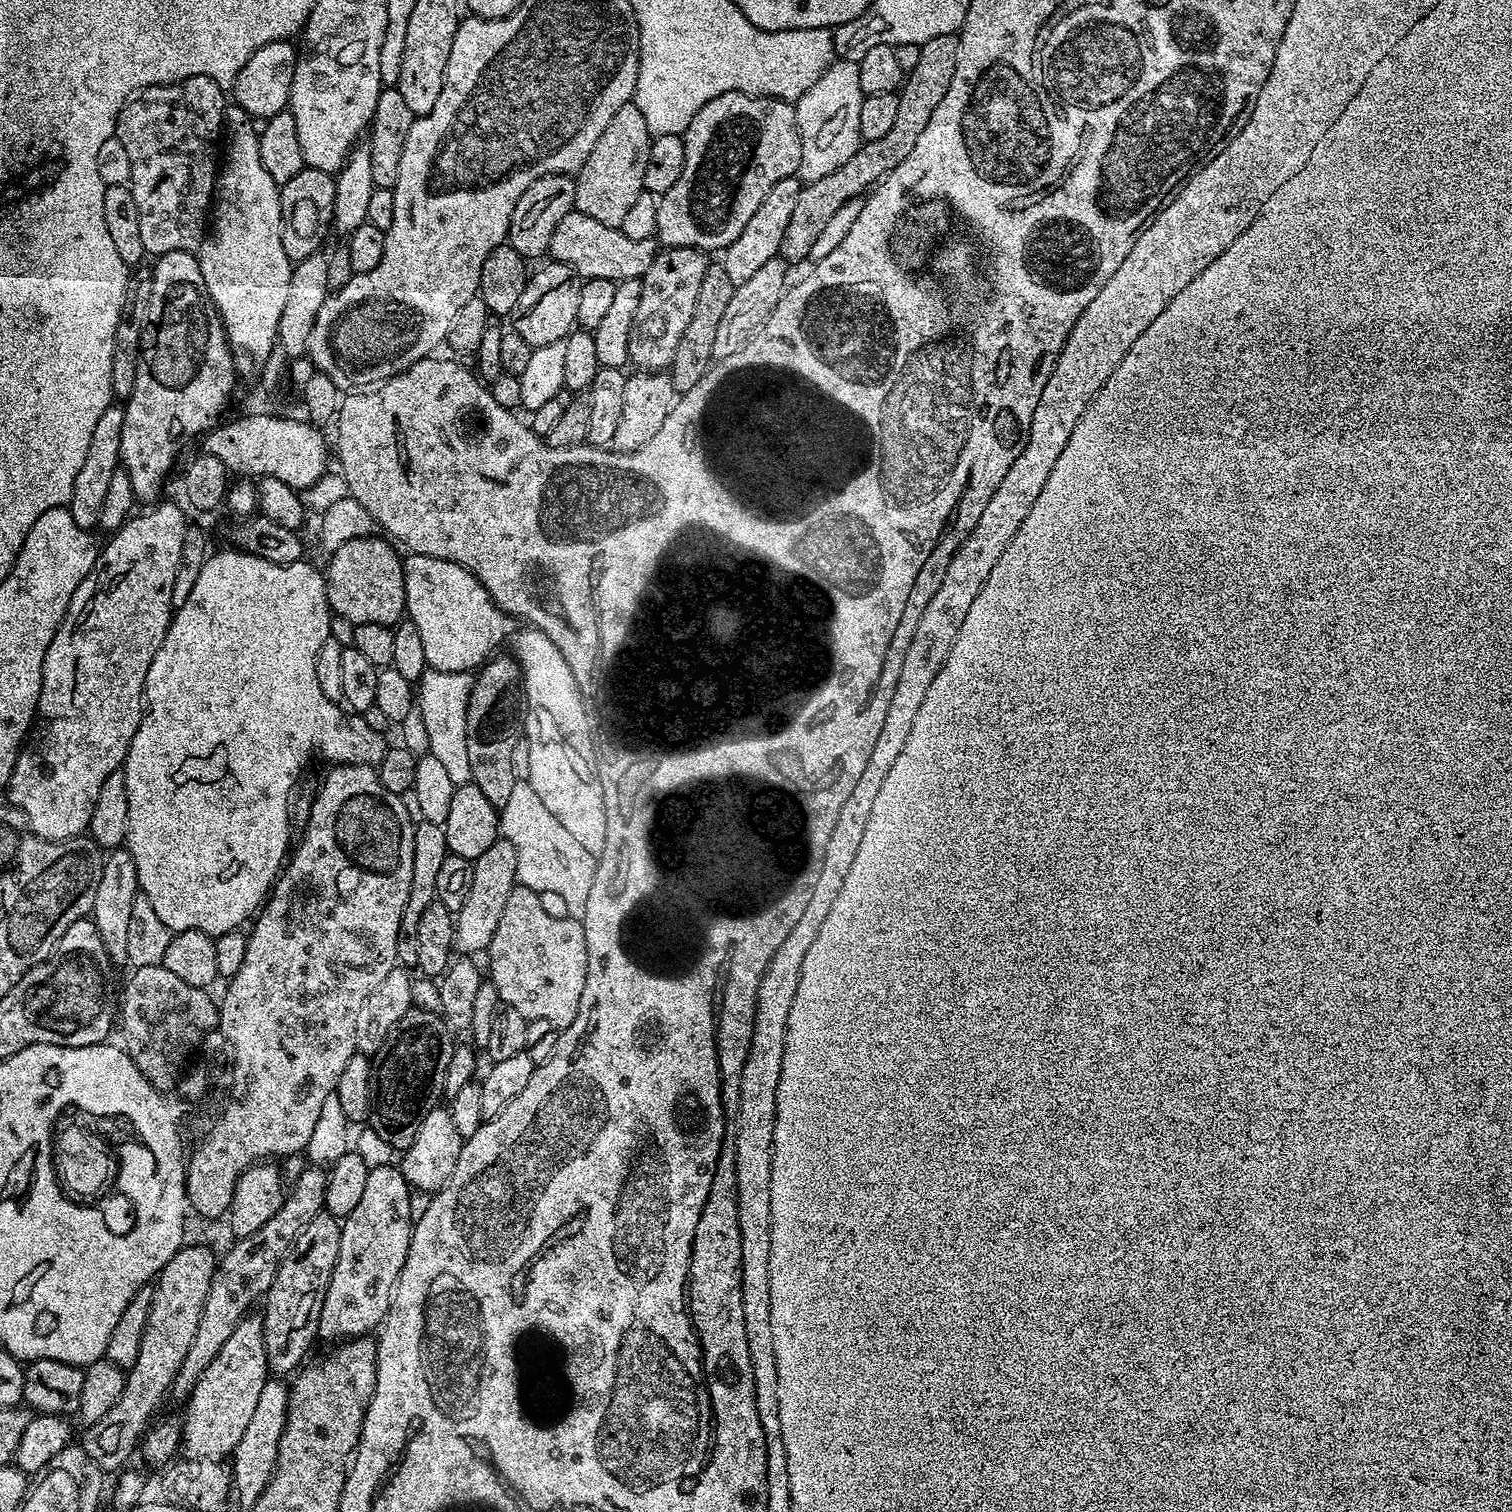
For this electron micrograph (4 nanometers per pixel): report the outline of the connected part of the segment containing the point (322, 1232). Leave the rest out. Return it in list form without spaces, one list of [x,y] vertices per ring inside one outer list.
[[[326,1210],[320,1212],[318,1218],[314,1218],[314,1222],[310,1222],[310,1226],[302,1230],[302,1234],[298,1234],[294,1246],[284,1255],[283,1262],[278,1266],[274,1282],[262,1304],[266,1358],[273,1373],[295,1373],[305,1363],[304,1355],[311,1350],[312,1343],[317,1343],[316,1327],[322,1314],[322,1302],[326,1302],[326,1290],[330,1286],[334,1266],[338,1262],[341,1227],[341,1221],[337,1217],[331,1216]]]

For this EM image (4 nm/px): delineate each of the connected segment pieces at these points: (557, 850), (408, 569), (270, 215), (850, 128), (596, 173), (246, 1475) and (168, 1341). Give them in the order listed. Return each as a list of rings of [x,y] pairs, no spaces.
[[[517,780],[509,799],[500,808],[499,813],[500,833],[503,839],[508,840],[514,846],[517,855],[517,869],[515,870],[517,883],[522,883],[528,889],[534,889],[536,884],[532,884],[532,880],[540,880],[536,872],[540,872],[540,868],[544,868],[548,860],[556,860],[556,856],[560,856],[560,860],[564,860],[564,856],[568,856],[568,860],[580,860],[580,864],[584,864],[588,872],[596,872],[597,857],[579,845],[571,833],[568,833],[566,826],[550,814],[550,810],[543,805],[542,798],[538,798],[534,790],[527,787],[527,781]]]
[[[409,553],[403,561],[407,596],[405,611],[407,617],[418,628],[431,671],[442,673],[475,671],[491,657],[496,646],[503,641],[505,643],[516,634],[517,619],[493,602],[480,581],[468,584],[469,572],[462,565],[416,553]]]
[[[235,102],[225,107],[224,122],[227,131],[232,133],[228,136],[228,153],[225,156],[223,153],[222,163],[218,168],[214,207],[210,212],[210,231],[198,249],[198,259],[206,290],[214,306],[220,311],[220,320],[224,323],[229,345],[241,357],[249,356],[252,360],[263,362],[270,354],[272,345],[277,343],[278,318],[282,318],[293,261],[288,259],[286,250],[280,244],[280,188],[274,186],[270,174],[264,172],[262,154],[258,154],[256,149],[257,129],[248,125],[248,112]]]
[[[836,58],[822,74],[822,78],[818,78],[818,82],[814,82],[814,86],[810,86],[810,90],[806,90],[806,94],[802,94],[802,98],[795,101],[796,121],[802,142],[802,162],[798,173],[801,181],[811,182],[818,178],[826,178],[826,174],[834,174],[834,170],[838,170],[846,162],[850,162],[850,158],[854,158],[862,143],[858,117],[864,98],[864,92],[858,82],[858,64]]]
[[[635,102],[624,104],[622,110],[610,118],[606,130],[602,130],[602,138],[594,142],[590,158],[586,158],[579,172],[575,173],[575,211],[586,214],[586,218],[594,218],[594,222],[602,222],[602,226],[620,229],[622,217],[644,191],[646,158],[653,139],[646,118],[642,118],[642,110],[638,110]]]
[[[270,1378],[266,1385],[262,1386],[257,1409],[254,1410],[254,1415],[238,1442],[230,1462],[232,1486],[233,1489],[236,1488],[238,1500],[246,1510],[250,1510],[257,1502],[263,1490],[272,1480],[273,1470],[276,1468],[279,1442],[288,1416],[288,1394],[290,1391],[286,1384],[283,1385],[278,1380],[281,1379]]]
[[[153,1304],[150,1306],[150,1318],[146,1318],[146,1330],[142,1330],[142,1347],[138,1349],[138,1358],[134,1361],[134,1366],[127,1369],[122,1398],[118,1398],[118,1402],[114,1402],[114,1406],[110,1406],[108,1426],[96,1428],[94,1438],[82,1438],[82,1447],[84,1450],[90,1450],[90,1454],[94,1454],[94,1458],[98,1458],[98,1462],[102,1462],[102,1470],[105,1473],[112,1471],[115,1473],[127,1465],[124,1463],[131,1458],[132,1452],[134,1456],[139,1449],[140,1441],[143,1440],[145,1432],[153,1423],[152,1415],[159,1410],[164,1395],[167,1397],[172,1391],[172,1383],[182,1366],[182,1358],[186,1358],[186,1350],[190,1350],[190,1342],[194,1342],[194,1334],[198,1332],[198,1324],[178,1324],[176,1320],[178,1320],[178,1316],[176,1318],[168,1316],[168,1312],[164,1308],[155,1308]]]

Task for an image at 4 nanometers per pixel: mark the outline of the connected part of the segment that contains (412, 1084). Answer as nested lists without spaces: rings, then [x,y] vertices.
[[[418,1007],[408,1011],[390,1030],[376,1052],[380,1053],[374,1056],[371,1079],[374,1099],[370,1124],[376,1127],[376,1136],[382,1143],[403,1150],[414,1142],[422,1118],[437,1108],[444,1096],[446,1066],[450,1066],[453,1047],[454,1036],[444,1017]]]

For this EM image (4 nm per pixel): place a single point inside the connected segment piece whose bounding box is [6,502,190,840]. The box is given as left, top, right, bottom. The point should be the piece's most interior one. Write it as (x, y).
(90, 704)

